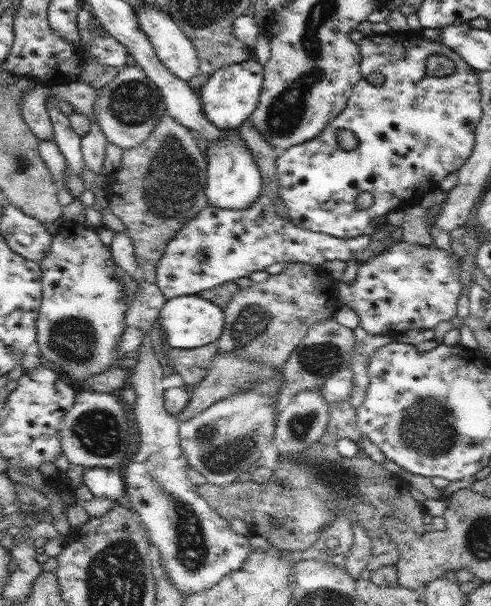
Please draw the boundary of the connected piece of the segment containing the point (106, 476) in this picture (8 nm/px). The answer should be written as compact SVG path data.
M85 467L83 483L96 497L119 501L125 494L123 475L119 470Z

